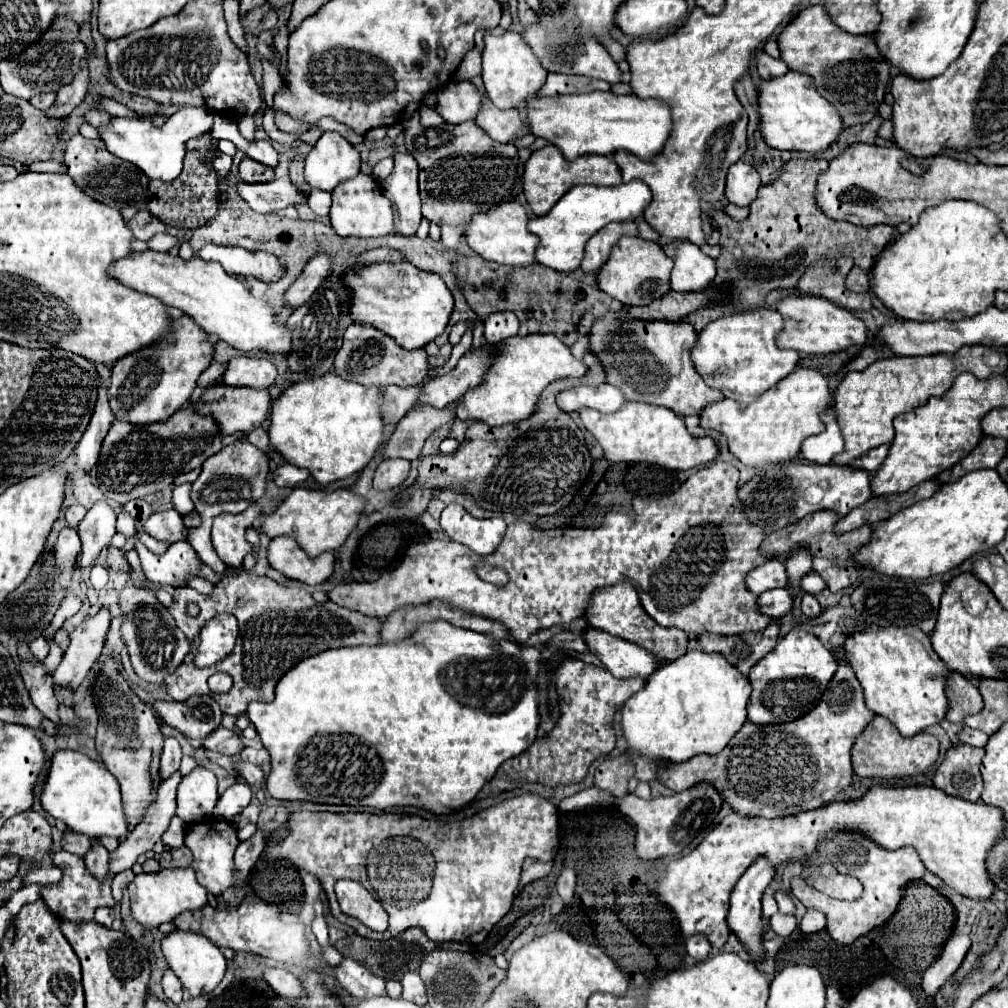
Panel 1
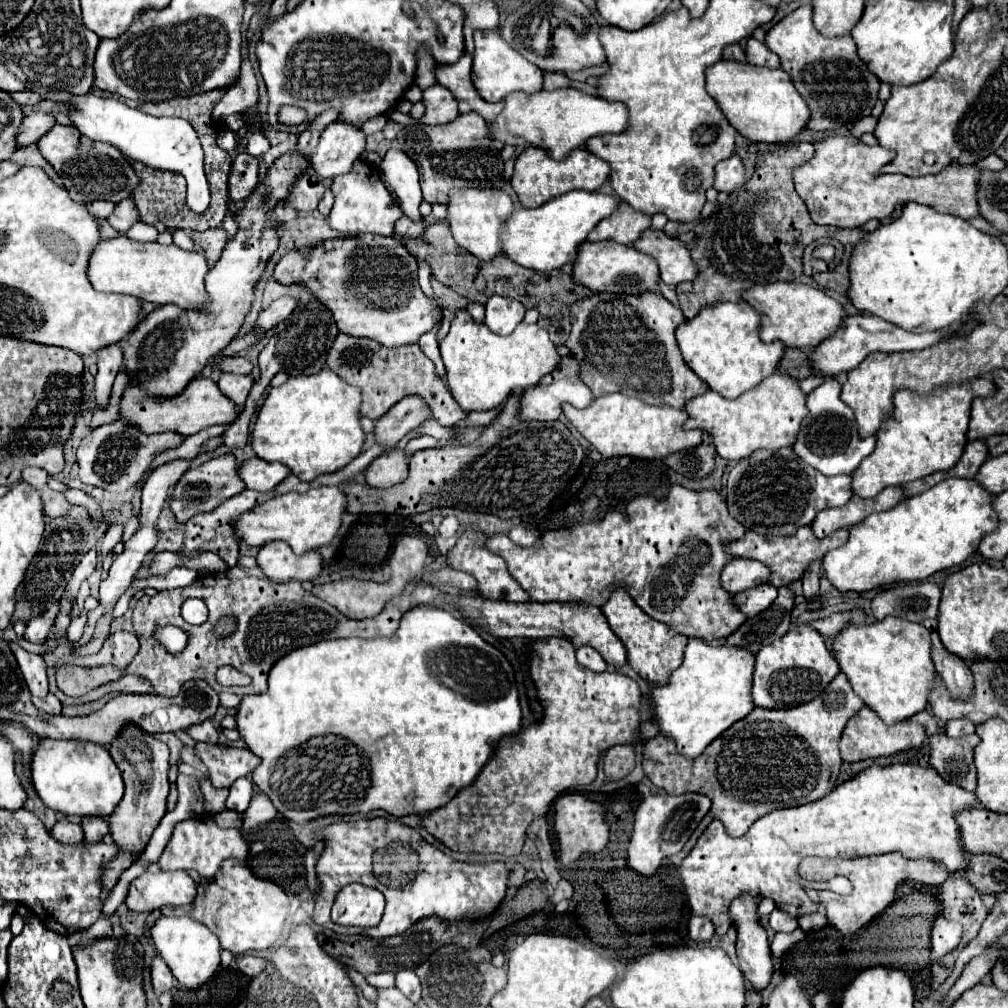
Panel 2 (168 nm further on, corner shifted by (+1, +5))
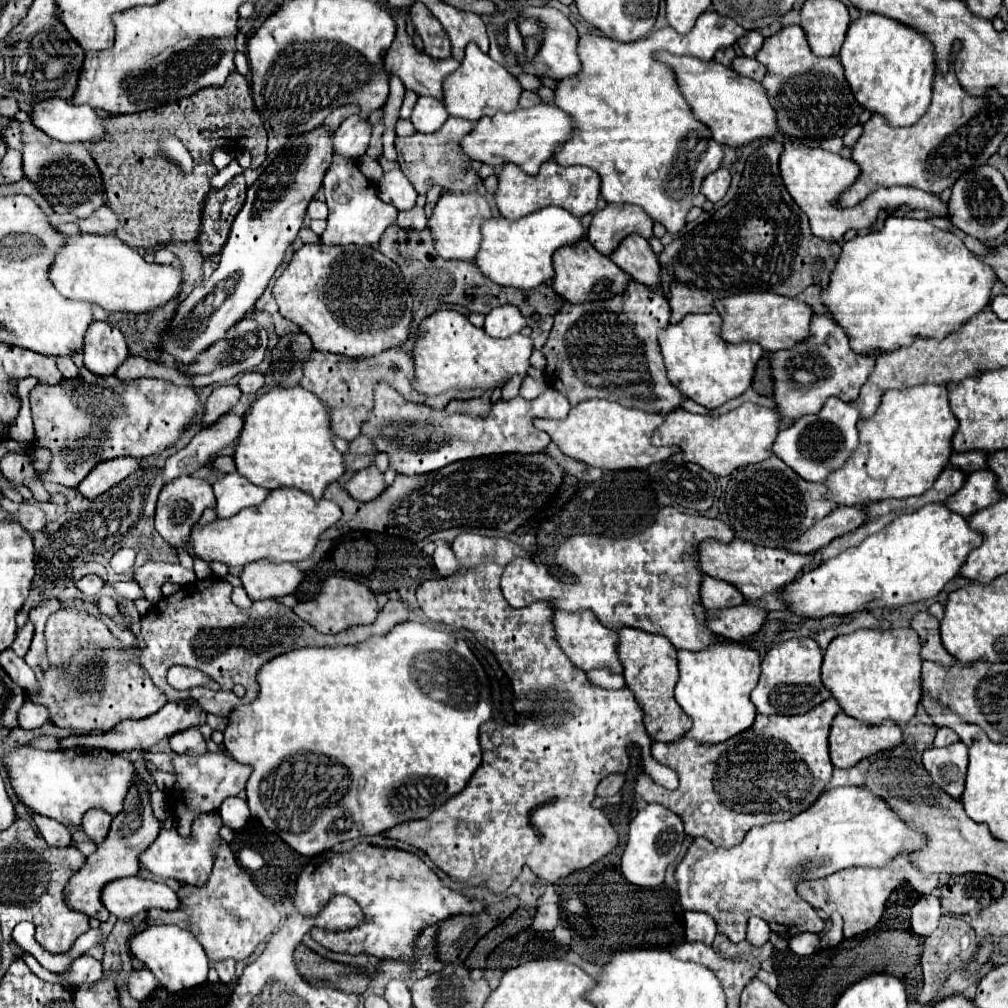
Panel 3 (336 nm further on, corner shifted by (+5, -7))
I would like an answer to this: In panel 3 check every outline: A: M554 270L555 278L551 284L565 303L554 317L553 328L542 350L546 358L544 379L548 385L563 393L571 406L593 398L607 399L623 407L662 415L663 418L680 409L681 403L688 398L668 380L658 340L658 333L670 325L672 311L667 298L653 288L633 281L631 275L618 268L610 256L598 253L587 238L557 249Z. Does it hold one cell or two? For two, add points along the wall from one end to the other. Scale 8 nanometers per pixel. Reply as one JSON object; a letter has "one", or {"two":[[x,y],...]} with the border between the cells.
{"A":{"two":[[632,280],[621,295],[578,303],[565,302]]}}

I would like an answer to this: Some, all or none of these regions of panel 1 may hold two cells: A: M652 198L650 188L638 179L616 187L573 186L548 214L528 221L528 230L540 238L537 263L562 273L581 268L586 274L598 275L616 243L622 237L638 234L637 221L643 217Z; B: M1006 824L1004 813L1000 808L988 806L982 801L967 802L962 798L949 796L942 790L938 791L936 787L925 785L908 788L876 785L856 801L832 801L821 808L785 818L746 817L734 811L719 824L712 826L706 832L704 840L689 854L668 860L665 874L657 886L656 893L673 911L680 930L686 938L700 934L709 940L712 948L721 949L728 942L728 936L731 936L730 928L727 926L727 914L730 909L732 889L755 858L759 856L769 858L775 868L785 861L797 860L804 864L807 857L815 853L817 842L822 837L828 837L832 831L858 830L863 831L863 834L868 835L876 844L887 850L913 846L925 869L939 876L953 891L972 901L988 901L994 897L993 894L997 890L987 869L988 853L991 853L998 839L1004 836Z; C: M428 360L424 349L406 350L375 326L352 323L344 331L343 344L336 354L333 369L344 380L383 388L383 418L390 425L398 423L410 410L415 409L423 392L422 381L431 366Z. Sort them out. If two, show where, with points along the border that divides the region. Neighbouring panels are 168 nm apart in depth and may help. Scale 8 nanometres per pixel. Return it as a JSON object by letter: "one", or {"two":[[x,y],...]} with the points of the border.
{"A":{"two":[[636,221],[615,221],[601,228],[586,243],[580,267]]},"B":"one","C":{"two":[[422,385],[402,386],[389,384],[383,389]]}}

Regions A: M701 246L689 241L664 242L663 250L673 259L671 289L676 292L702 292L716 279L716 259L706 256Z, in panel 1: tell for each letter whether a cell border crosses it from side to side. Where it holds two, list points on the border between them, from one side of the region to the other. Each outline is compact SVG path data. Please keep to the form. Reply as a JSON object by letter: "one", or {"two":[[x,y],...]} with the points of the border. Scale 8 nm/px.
{"A":"one"}

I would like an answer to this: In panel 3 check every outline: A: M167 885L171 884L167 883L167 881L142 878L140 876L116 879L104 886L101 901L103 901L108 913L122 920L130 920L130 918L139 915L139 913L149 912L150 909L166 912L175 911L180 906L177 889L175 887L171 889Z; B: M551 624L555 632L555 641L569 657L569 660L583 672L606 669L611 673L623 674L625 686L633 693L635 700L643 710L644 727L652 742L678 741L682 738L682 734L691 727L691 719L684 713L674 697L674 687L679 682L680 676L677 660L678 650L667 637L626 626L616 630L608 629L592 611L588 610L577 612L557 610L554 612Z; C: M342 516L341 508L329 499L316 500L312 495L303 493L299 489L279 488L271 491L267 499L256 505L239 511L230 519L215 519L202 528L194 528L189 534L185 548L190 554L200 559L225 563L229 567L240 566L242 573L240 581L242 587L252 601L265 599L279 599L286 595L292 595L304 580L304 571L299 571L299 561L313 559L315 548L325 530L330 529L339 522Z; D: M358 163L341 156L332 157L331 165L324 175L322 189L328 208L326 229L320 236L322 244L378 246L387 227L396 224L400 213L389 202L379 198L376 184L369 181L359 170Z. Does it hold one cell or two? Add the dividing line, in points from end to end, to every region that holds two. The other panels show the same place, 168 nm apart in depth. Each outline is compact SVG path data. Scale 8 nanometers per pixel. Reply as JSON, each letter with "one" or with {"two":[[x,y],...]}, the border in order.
{"A":"one","B":{"two":[[616,630],[617,641],[615,647],[622,667],[622,673]]},"C":{"two":[[298,565],[293,562],[274,562],[263,558],[249,562],[242,568]]},"D":"one"}

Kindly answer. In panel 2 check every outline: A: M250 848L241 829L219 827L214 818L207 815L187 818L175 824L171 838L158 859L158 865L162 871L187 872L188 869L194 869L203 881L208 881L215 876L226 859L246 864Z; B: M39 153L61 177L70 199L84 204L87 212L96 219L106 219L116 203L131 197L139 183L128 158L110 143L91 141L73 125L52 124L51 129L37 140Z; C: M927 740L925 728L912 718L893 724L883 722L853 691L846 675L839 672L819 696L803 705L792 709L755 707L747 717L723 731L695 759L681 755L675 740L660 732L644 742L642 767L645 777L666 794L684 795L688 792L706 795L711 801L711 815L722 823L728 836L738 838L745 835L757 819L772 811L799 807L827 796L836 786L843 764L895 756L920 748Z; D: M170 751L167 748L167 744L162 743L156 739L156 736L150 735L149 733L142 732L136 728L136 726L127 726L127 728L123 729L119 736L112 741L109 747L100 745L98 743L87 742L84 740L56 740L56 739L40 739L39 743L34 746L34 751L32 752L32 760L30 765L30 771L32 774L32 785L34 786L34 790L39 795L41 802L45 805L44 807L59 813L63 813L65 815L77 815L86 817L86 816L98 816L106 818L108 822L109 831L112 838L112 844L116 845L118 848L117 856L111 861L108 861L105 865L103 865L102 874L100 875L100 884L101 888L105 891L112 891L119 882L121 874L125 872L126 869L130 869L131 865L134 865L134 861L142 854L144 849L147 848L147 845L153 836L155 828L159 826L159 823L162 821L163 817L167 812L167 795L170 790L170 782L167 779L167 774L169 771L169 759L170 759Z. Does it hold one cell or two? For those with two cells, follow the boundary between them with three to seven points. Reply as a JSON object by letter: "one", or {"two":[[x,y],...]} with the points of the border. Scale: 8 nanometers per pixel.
{"A":"one","B":{"two":[[83,203],[86,200],[90,201],[101,198],[103,200],[110,200],[115,204]]},"C":{"two":[[864,706],[847,721],[839,737],[837,743],[840,759],[843,763]]},"D":{"two":[[108,747],[108,753],[118,768],[123,781],[123,795],[108,818]]}}

